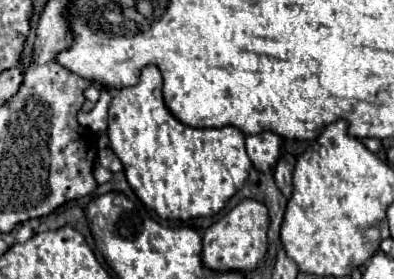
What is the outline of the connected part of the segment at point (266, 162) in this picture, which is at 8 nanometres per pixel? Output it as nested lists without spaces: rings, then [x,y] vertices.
[[[262,131],[258,135],[246,135],[246,151],[252,159],[252,165],[258,171],[272,171],[280,157],[282,139],[272,131]]]

